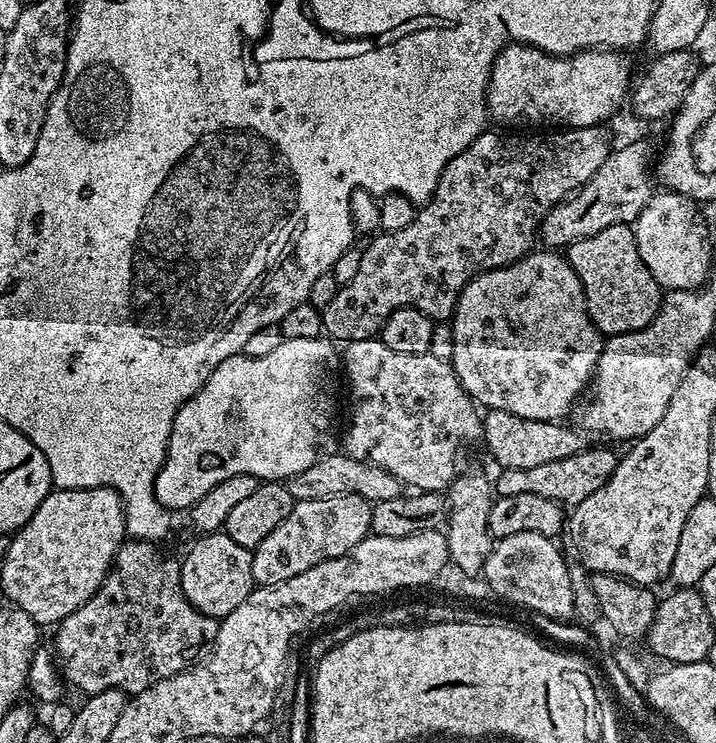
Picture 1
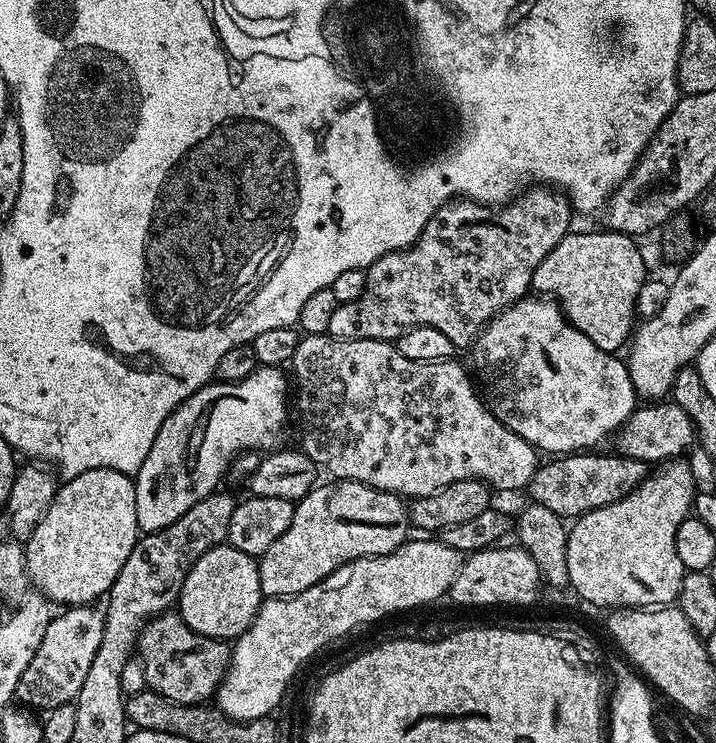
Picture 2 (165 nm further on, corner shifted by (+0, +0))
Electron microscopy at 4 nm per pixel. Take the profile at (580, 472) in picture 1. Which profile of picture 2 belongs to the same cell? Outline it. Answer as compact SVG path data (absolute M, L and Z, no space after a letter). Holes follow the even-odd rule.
M589 450L549 459L552 460L549 464L541 463L526 489L527 495L532 495L529 496L531 503L546 506L546 510L554 510L554 514L561 518L575 518L626 498L626 494L633 492L649 474L650 465L638 458L600 454L599 451Z

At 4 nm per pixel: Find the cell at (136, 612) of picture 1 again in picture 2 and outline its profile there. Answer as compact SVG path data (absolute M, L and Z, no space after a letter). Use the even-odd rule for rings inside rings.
M169 610L148 621L140 631L138 659L151 691L178 704L203 705L215 697L232 662L231 647L223 640L198 634L186 626L179 611Z

